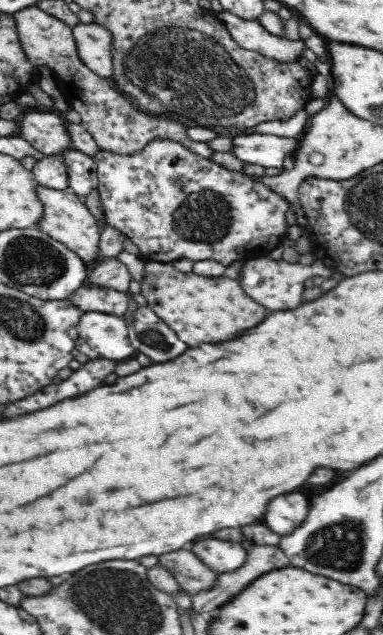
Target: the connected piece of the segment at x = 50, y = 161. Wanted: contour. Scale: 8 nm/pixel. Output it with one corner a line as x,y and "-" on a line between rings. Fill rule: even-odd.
59,154
46,155
31,170
37,185
50,189
68,190
68,172

